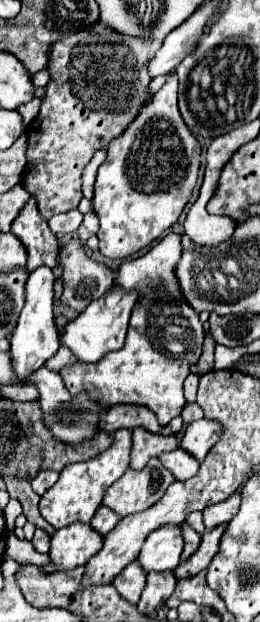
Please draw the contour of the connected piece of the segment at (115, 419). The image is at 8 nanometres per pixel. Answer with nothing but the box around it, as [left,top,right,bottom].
[100,403,182,435]

